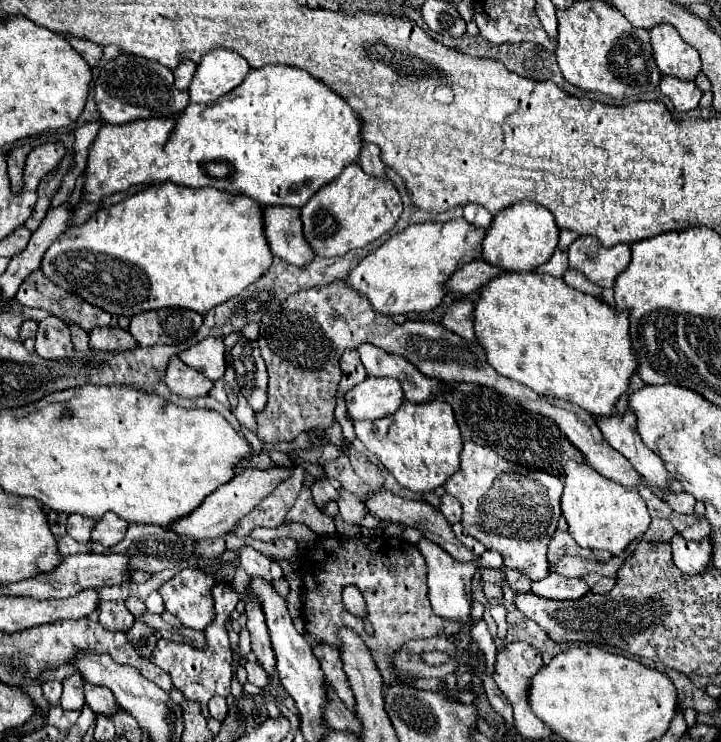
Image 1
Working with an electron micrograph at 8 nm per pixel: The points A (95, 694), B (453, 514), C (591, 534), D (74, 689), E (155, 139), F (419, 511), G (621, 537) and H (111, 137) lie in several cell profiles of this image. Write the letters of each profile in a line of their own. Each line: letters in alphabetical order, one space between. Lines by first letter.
A
B
C G
D
E H
F

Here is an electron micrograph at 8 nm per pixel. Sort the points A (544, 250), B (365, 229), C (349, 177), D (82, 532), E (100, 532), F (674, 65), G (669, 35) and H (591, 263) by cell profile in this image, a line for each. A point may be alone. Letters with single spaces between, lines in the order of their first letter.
A
B C
D
E
F G
H

